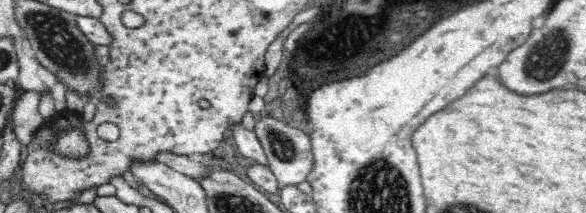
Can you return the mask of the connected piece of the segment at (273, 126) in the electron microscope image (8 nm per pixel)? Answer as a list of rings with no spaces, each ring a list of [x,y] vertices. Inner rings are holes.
[[[264,117],[256,121],[254,133],[260,139],[266,155],[268,155],[270,167],[280,183],[280,188],[287,184],[298,185],[309,182],[314,170],[317,169],[317,162],[312,150],[312,137],[308,135],[308,132],[298,129],[296,125],[283,123],[272,117]]]

